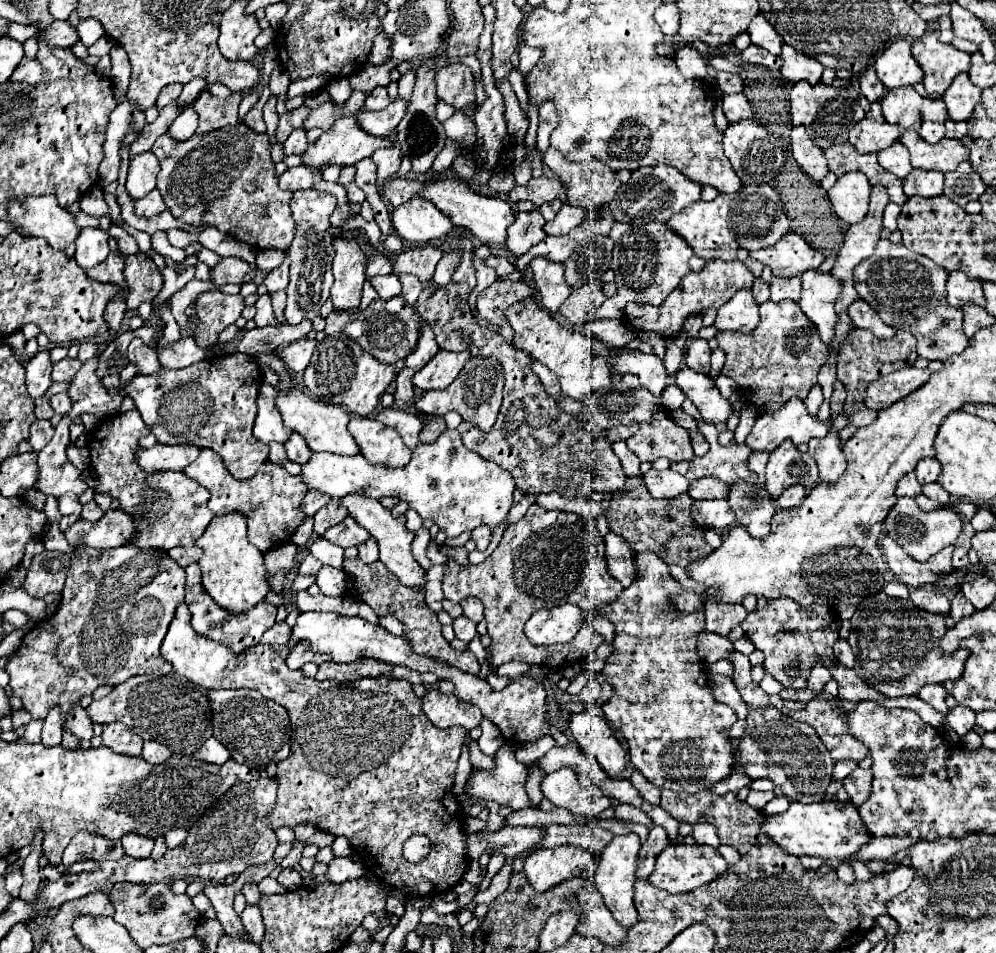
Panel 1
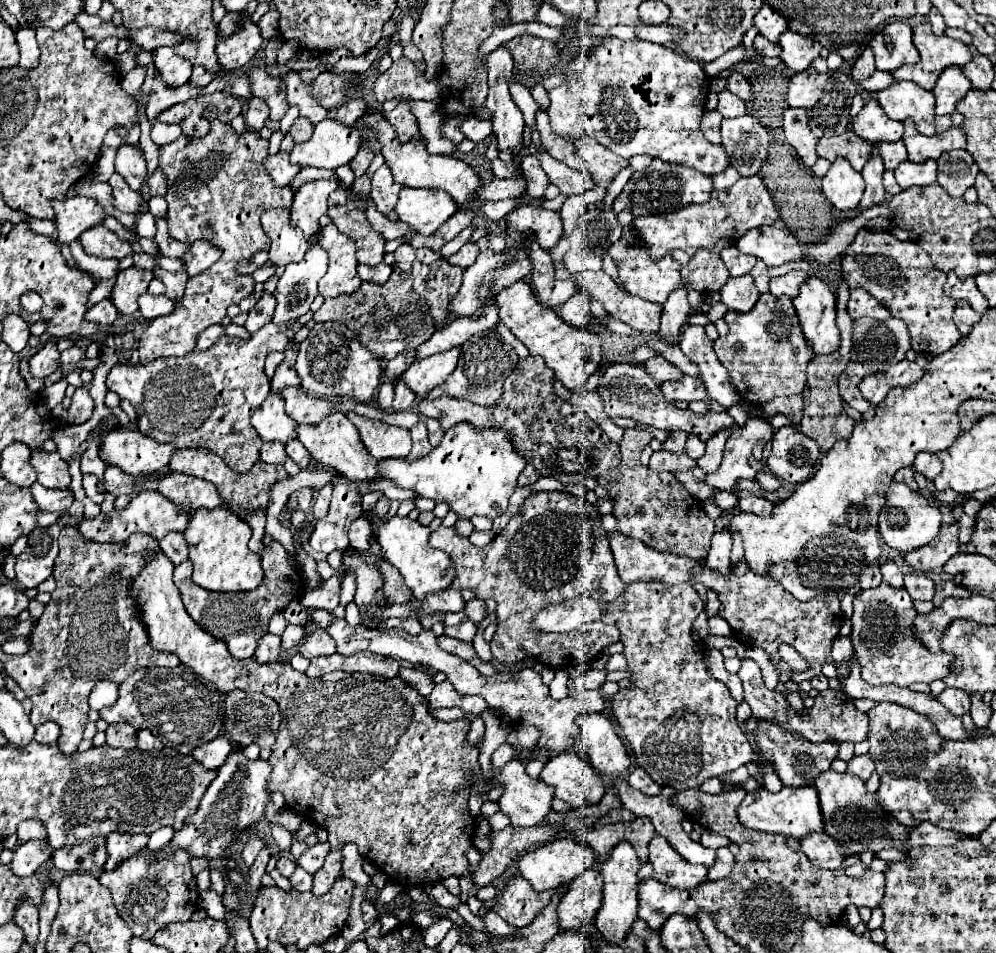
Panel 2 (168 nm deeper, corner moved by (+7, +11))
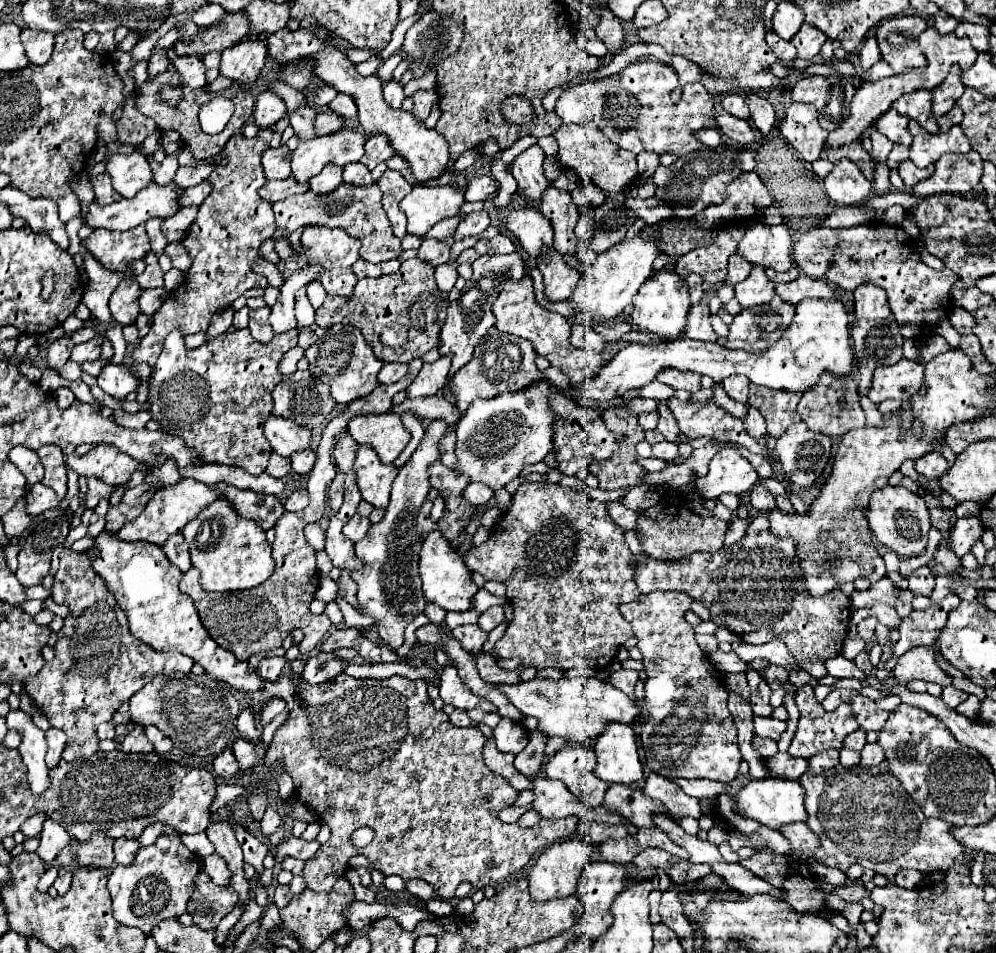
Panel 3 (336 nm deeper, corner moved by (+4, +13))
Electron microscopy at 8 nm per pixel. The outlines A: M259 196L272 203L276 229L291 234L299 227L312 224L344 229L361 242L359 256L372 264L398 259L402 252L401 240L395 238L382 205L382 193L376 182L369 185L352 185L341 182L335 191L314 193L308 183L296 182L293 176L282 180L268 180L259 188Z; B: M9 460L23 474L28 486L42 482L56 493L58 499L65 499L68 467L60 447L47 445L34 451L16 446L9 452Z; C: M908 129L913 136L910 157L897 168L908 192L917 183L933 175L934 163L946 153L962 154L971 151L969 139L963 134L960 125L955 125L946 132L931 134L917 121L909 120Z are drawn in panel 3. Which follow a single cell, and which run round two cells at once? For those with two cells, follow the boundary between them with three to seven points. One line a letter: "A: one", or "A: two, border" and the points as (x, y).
A: two, border (309, 190), (292, 194), (272, 204)
B: two, border (36, 451), (36, 455), (43, 467), (42, 481)
C: two, border (908, 159), (920, 167), (933, 164)

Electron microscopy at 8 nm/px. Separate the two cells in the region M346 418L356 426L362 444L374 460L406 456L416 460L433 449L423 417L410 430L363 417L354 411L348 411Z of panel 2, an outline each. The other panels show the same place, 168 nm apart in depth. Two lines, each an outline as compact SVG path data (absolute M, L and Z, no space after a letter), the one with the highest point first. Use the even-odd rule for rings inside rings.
M348 411L346 418L356 426L362 444L374 460L406 457L412 450L408 429L389 425L378 419L369 419Z
M420 417L418 423L409 430L409 433L412 443L412 450L407 455L409 460L416 460L417 457L423 457L424 454L432 451L433 445L429 440L425 418Z

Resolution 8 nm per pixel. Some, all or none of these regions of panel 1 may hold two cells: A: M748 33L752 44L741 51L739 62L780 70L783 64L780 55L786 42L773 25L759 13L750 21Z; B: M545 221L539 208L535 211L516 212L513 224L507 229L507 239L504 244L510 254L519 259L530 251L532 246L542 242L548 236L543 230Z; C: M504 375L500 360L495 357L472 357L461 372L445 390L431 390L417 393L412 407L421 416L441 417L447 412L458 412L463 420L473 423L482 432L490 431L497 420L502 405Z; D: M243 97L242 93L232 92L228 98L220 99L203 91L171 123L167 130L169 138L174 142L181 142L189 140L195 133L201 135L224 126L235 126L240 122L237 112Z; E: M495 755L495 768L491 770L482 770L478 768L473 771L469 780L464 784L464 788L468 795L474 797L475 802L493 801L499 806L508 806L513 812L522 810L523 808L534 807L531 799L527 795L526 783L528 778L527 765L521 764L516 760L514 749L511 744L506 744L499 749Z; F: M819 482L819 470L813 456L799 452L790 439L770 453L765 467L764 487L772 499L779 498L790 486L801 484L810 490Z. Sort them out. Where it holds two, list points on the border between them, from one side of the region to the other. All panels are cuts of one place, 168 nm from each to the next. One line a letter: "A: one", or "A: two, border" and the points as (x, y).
A: two, border (752, 44), (754, 43), (779, 56)
B: one
C: one
D: two, border (191, 105), (197, 114), (196, 132)
E: one
F: one

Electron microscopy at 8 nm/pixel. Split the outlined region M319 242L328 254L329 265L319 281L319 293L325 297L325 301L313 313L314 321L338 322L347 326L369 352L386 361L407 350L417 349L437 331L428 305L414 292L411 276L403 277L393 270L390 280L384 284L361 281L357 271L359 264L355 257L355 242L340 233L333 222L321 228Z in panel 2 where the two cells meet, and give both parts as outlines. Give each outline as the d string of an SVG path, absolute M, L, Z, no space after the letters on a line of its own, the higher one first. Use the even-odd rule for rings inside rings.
M333 222L321 228L319 242L329 257L328 270L319 281L319 293L333 298L356 292L363 281L357 271L355 242L340 233Z
M393 270L390 280L384 284L362 282L354 293L325 298L322 306L313 313L313 319L347 326L369 352L386 361L407 350L417 349L437 331L428 305L414 292L413 279L401 276L397 270Z

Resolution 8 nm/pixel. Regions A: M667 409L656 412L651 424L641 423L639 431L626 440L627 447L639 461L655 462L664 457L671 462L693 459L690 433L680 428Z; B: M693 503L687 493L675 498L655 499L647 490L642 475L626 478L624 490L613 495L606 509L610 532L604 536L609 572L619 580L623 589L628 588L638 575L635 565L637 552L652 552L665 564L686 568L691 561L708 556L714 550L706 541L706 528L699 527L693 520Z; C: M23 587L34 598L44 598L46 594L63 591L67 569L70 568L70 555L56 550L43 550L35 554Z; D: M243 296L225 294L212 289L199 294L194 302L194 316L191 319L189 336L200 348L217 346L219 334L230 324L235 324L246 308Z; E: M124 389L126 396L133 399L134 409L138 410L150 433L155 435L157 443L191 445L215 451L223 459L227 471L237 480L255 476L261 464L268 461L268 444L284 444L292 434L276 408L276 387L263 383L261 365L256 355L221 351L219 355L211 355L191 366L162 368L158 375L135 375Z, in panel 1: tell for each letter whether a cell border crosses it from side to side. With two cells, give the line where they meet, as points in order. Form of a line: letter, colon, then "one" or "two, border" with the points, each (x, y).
A: one
B: two, border (610, 532), (613, 531), (620, 535), (636, 552)
C: one
D: one
E: two, border (262, 382), (255, 397), (256, 410), (251, 431), (257, 439), (267, 445)

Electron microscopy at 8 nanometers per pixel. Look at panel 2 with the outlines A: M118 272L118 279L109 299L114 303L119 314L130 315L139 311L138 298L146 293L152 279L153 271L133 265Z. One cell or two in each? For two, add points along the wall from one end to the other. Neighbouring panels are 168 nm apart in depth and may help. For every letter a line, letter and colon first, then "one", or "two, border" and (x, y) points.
A: one

